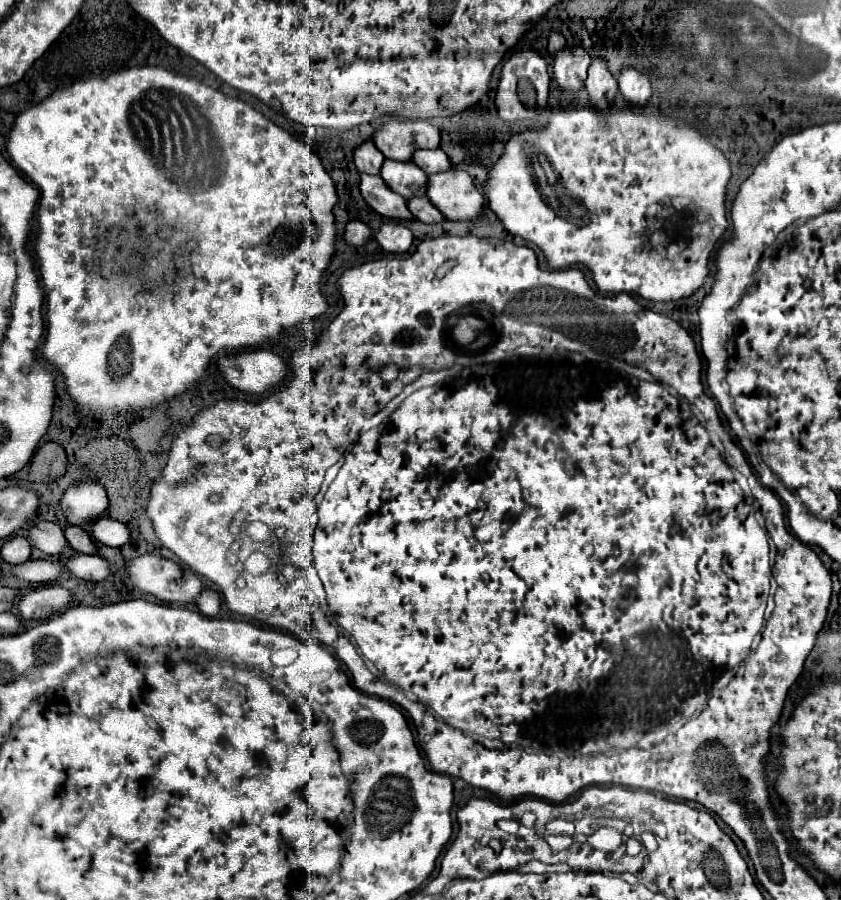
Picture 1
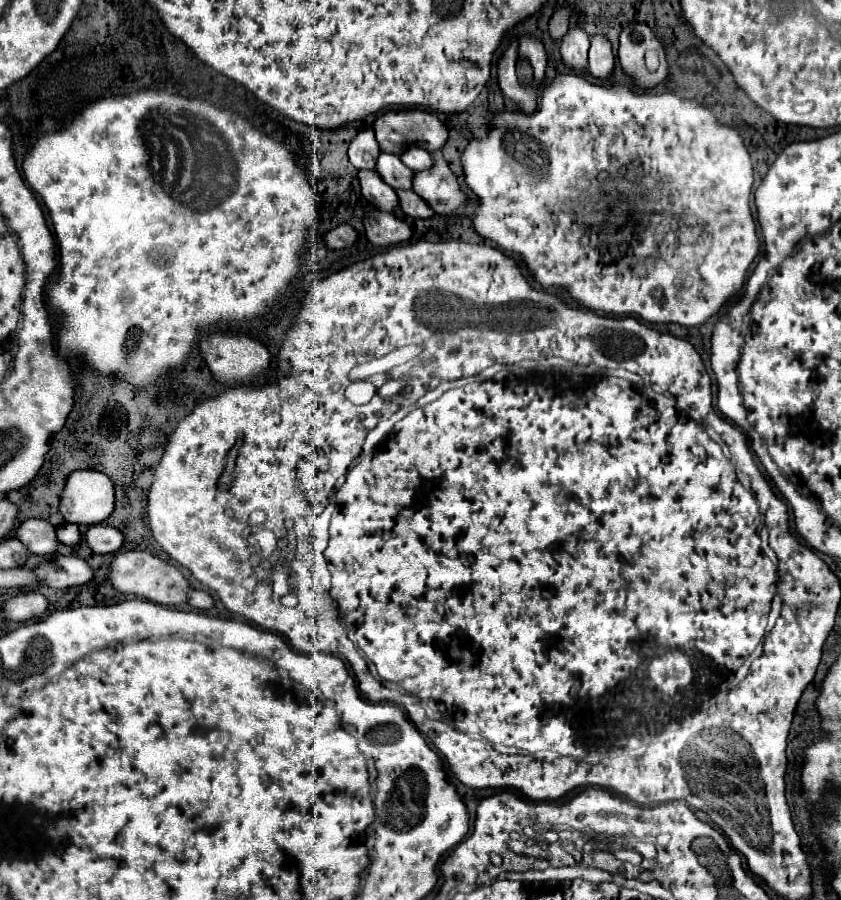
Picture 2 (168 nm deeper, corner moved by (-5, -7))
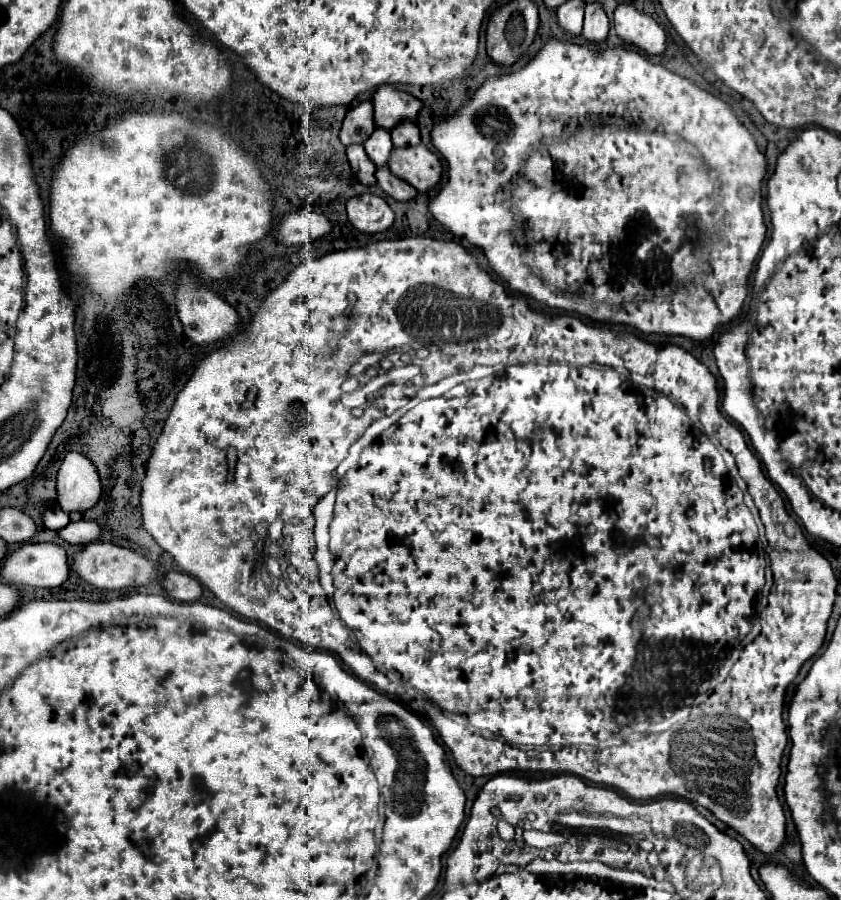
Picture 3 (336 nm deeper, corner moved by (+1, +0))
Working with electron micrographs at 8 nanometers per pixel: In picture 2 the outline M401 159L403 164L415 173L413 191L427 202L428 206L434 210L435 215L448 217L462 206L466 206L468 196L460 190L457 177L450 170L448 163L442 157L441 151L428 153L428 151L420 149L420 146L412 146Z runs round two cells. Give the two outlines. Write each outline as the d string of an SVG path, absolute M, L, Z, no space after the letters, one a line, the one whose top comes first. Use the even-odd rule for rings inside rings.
M412 146L412 148L404 153L401 159L403 164L407 165L410 170L414 171L414 173L429 170L429 168L432 168L435 164L432 153L420 149L420 146Z
M441 151L432 153L432 156L434 166L414 174L413 191L427 202L435 215L448 217L466 206L468 196L460 190L457 177L450 170Z

